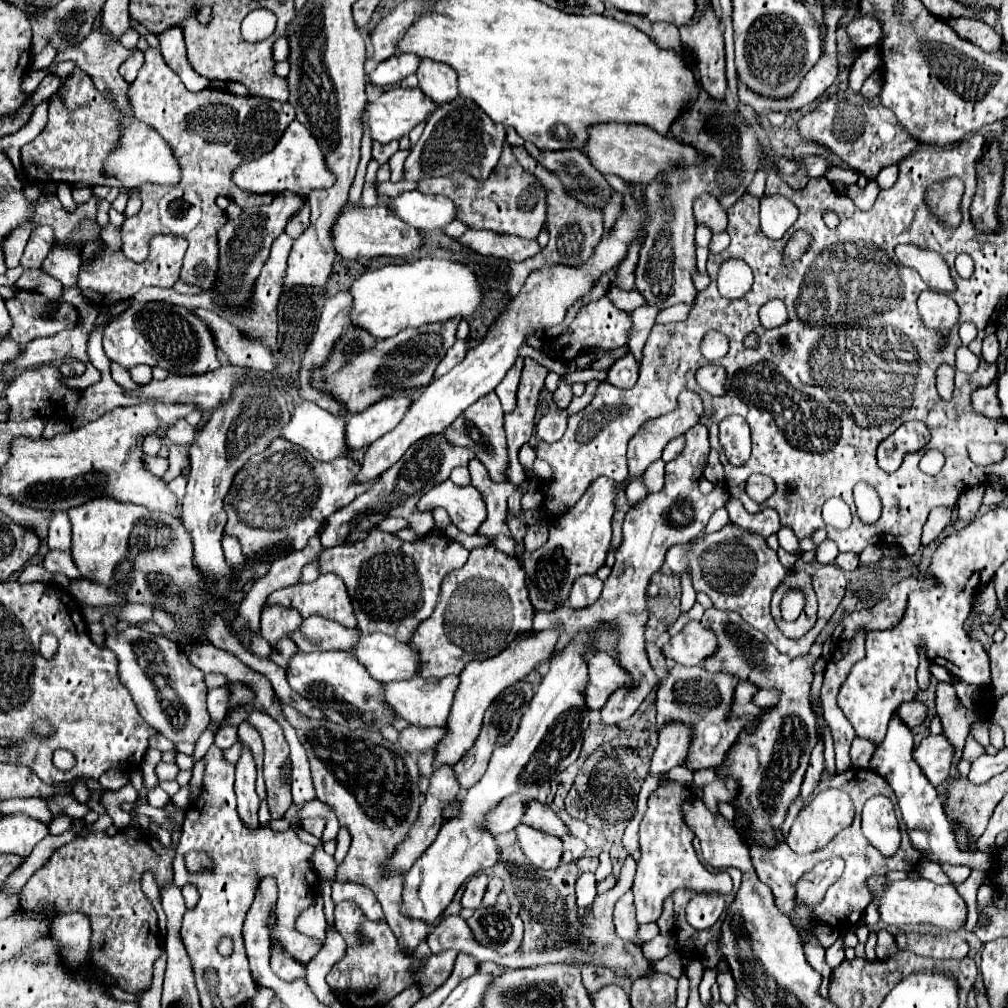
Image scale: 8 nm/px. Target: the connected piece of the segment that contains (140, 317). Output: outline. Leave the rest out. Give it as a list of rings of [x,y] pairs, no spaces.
[[[133,303],[129,309],[113,317],[105,327],[103,347],[111,361],[117,361],[127,369],[145,363],[189,375],[213,371],[219,367],[217,349],[205,323],[201,323],[187,307],[173,303]]]

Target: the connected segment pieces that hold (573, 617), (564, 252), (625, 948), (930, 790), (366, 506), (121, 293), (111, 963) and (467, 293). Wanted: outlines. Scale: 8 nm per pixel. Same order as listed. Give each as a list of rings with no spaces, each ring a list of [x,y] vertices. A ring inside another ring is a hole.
[[[693,425],[685,433],[685,449],[683,453],[673,459],[665,467],[665,487],[659,493],[649,493],[645,499],[641,499],[629,515],[625,515],[623,521],[623,541],[621,547],[615,551],[615,565],[611,569],[611,575],[605,579],[601,597],[583,609],[573,609],[569,605],[555,607],[553,611],[537,611],[535,621],[533,621],[533,631],[549,629],[557,621],[563,623],[565,633],[575,633],[583,627],[593,627],[601,619],[607,619],[613,627],[619,629],[621,641],[615,651],[615,657],[619,663],[637,679],[635,687],[623,687],[615,691],[605,707],[601,709],[601,723],[603,725],[619,725],[621,721],[629,719],[633,711],[639,709],[639,705],[647,699],[651,691],[655,691],[661,683],[657,679],[655,671],[649,665],[647,659],[647,649],[645,649],[645,621],[647,621],[647,607],[645,607],[645,595],[647,595],[647,585],[653,573],[657,573],[663,565],[663,557],[667,549],[675,543],[689,543],[695,539],[707,525],[709,517],[725,507],[729,493],[727,491],[713,491],[709,495],[703,495],[699,491],[699,481],[703,477],[703,471],[707,467],[707,457],[709,457],[711,445],[709,445],[709,431],[705,425]]]
[[[513,147],[513,155],[517,157],[517,161],[521,163],[521,167],[525,167],[525,171],[531,171],[531,175],[537,175],[537,179],[541,179],[541,185],[545,187],[547,193],[547,221],[545,221],[545,231],[549,233],[549,243],[545,247],[545,251],[541,251],[539,255],[525,259],[521,263],[511,263],[511,279],[509,279],[509,297],[503,301],[503,307],[519,293],[525,277],[529,275],[529,271],[539,269],[543,265],[551,265],[551,263],[567,263],[567,265],[579,265],[585,259],[589,259],[589,255],[593,253],[593,247],[599,243],[601,233],[603,233],[603,219],[601,219],[601,211],[599,209],[589,209],[583,203],[571,199],[565,191],[561,181],[557,179],[557,175],[553,175],[551,171],[547,171],[545,167],[541,167],[527,151],[525,147]]]
[[[627,857],[623,869],[621,869],[621,875],[615,883],[615,887],[603,895],[597,895],[593,905],[591,905],[591,913],[589,915],[583,915],[581,917],[581,923],[583,923],[583,931],[581,931],[581,937],[587,937],[591,941],[591,947],[589,951],[581,951],[579,945],[567,945],[565,949],[543,949],[542,951],[531,954],[517,954],[501,956],[497,953],[497,959],[494,962],[503,963],[503,966],[507,966],[512,969],[523,969],[529,967],[542,966],[547,964],[563,963],[563,961],[575,961],[575,963],[595,963],[595,965],[605,965],[605,967],[611,967],[615,973],[619,971],[621,975],[629,975],[629,977],[641,977],[647,973],[647,967],[649,967],[649,961],[643,957],[641,949],[637,945],[633,945],[631,941],[623,941],[615,935],[615,927],[613,927],[613,907],[615,907],[615,901],[625,893],[629,891],[631,883],[633,883],[633,875],[635,875],[635,859],[633,857]]]
[[[895,711],[889,721],[887,737],[881,743],[881,747],[875,749],[871,765],[869,765],[869,769],[883,775],[889,781],[891,789],[895,791],[903,821],[907,825],[907,835],[909,835],[911,847],[919,853],[921,861],[931,861],[931,863],[939,863],[939,865],[943,865],[943,863],[967,865],[969,869],[989,873],[993,869],[991,853],[963,851],[959,847],[959,843],[955,841],[951,823],[945,815],[945,807],[943,807],[941,799],[937,797],[935,787],[929,783],[929,779],[925,779],[925,775],[921,775],[921,769],[917,769],[917,763],[913,763],[913,747],[915,747],[913,733],[909,727],[905,727],[905,723],[901,723],[901,719],[897,719],[897,711]]]
[[[443,433],[437,435],[427,435],[419,441],[415,441],[405,455],[393,465],[389,467],[377,485],[373,485],[367,493],[359,495],[355,501],[351,501],[347,507],[343,507],[341,511],[337,511],[337,515],[331,515],[321,531],[321,543],[323,547],[335,547],[341,545],[347,537],[347,533],[351,531],[353,523],[359,523],[361,529],[371,529],[373,525],[377,525],[379,521],[383,521],[385,517],[405,517],[409,521],[419,521],[421,513],[415,509],[417,501],[421,495],[425,495],[425,491],[429,491],[431,487],[435,487],[437,483],[449,479],[449,473],[453,467],[457,465],[467,465],[473,459],[473,451],[465,449],[465,447],[453,447],[447,443]]]
[[[159,235],[151,241],[149,257],[143,263],[135,263],[123,255],[123,251],[113,251],[109,247],[103,249],[103,253],[89,265],[81,267],[79,275],[79,287],[89,299],[89,303],[105,309],[113,305],[117,299],[131,299],[137,291],[143,287],[161,287],[169,289],[177,283],[179,271],[181,271],[181,259],[187,251],[187,241],[173,235]]]
[[[171,801],[163,807],[163,811],[169,813],[169,819],[177,825],[171,831],[169,847],[141,827],[121,829],[115,837],[109,837],[103,831],[91,833],[87,839],[75,839],[59,847],[17,893],[17,905],[25,913],[41,913],[47,917],[83,913],[91,923],[91,947],[87,951],[89,963],[111,975],[115,985],[129,993],[151,987],[153,963],[161,955],[161,947],[157,943],[157,911],[141,889],[141,877],[151,871],[159,889],[173,883],[173,859],[185,821],[185,809],[179,809]],[[145,835],[151,835],[151,845]]]
[[[423,257],[407,263],[391,263],[375,271],[365,271],[359,279],[351,285],[353,295],[353,309],[351,309],[351,323],[357,327],[367,329],[377,339],[393,337],[401,329],[407,327],[421,327],[427,323],[447,323],[453,317],[475,317],[485,301],[485,287],[479,283],[475,271],[459,261],[451,259],[435,259]]]

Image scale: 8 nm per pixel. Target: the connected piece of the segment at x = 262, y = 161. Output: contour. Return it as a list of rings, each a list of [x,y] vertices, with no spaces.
[[[297,119],[285,129],[283,137],[279,139],[277,147],[269,151],[267,155],[261,155],[259,159],[245,161],[233,171],[233,181],[237,187],[253,191],[253,193],[283,193],[283,191],[295,191],[303,197],[309,195],[311,189],[331,187],[335,183],[335,175],[331,175],[323,161],[323,151],[319,149],[317,141],[313,139],[311,131],[301,125]]]

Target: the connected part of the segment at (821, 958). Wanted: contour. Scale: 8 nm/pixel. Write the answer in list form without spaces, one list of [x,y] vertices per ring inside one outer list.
[[[809,939],[805,945],[807,945],[807,947],[805,947],[805,957],[807,957],[809,965],[811,965],[819,975],[823,975],[823,977],[827,979],[827,977],[831,975],[831,969],[829,969],[827,963],[825,963],[825,947],[821,947],[821,945],[815,943],[813,939]]]

